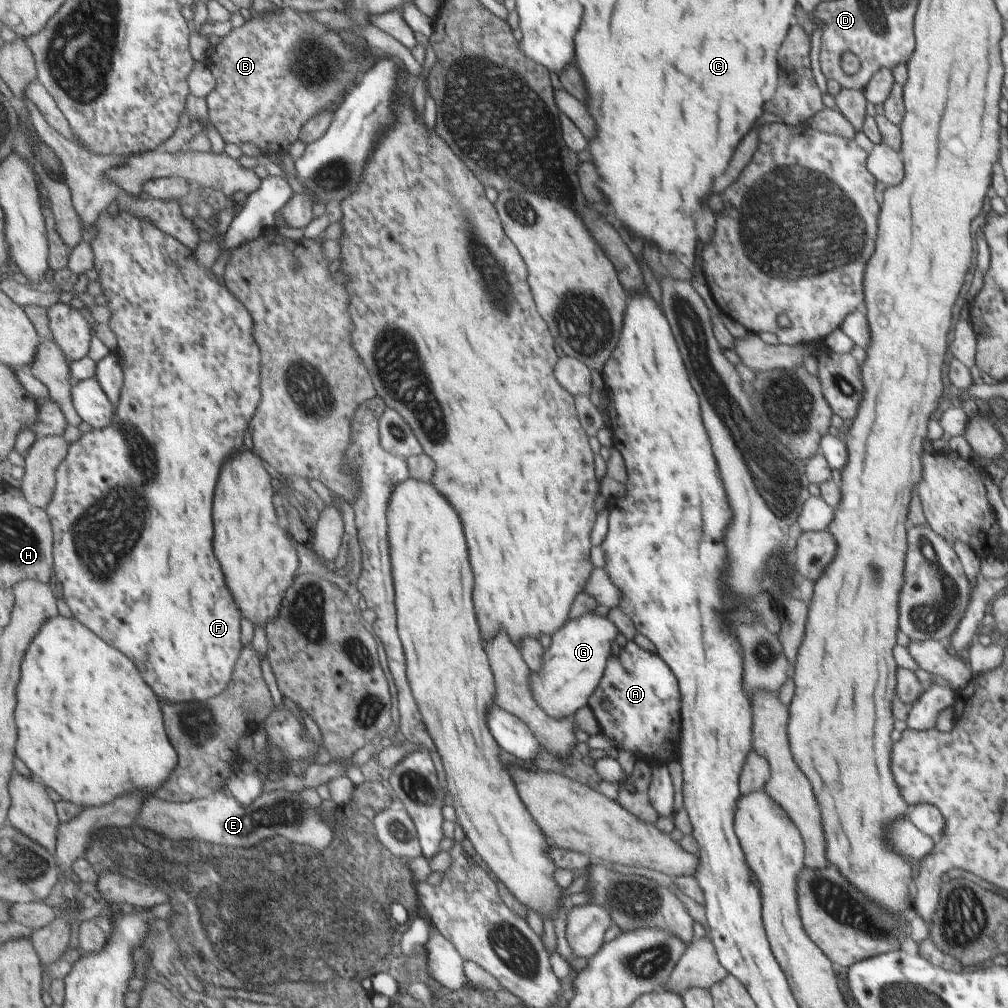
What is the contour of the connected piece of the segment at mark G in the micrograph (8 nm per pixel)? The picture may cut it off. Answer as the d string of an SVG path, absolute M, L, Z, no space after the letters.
M587 612L579 618L571 618L567 626L552 634L551 644L545 648L541 658L541 668L537 674L531 673L531 691L539 706L553 718L567 718L577 709L587 705L590 696L598 687L610 660L610 644L619 632L605 616Z

